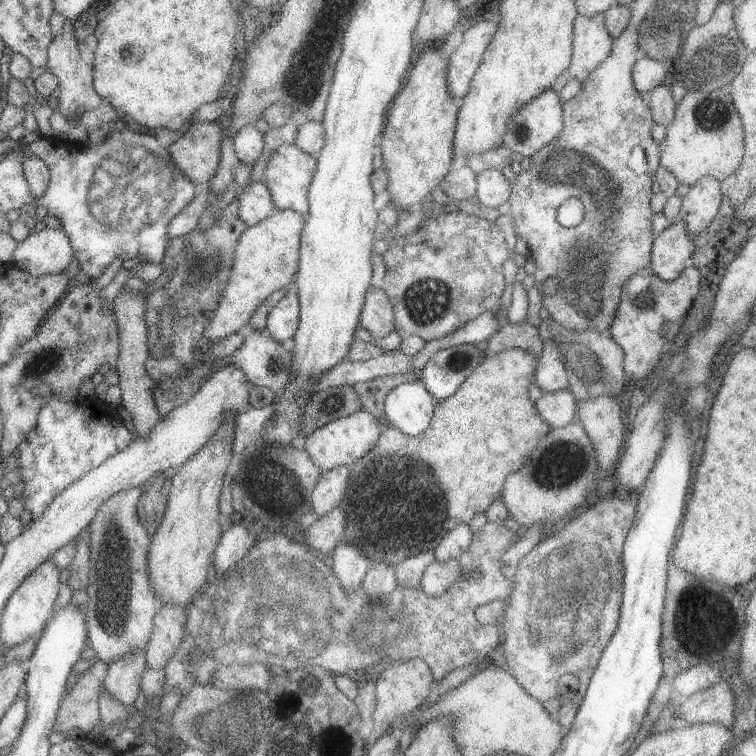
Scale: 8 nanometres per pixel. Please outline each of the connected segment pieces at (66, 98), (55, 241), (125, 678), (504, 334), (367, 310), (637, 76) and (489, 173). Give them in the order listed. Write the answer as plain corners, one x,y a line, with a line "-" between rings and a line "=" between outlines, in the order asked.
67,24
65,34
59,34
51,40
47,48
47,66
43,70
47,70
57,80
57,88
55,88
57,90
57,112
65,118
65,122
71,128
77,128
81,116
85,116
89,110
95,110
103,102
91,88
91,66
87,66
81,60
81,48
69,24
=
43,228
31,232
13,250
11,264
33,276
65,272
73,260
73,250
61,228
=
131,648
121,656
105,662
107,672
103,676
103,688
123,706
141,700
139,678
145,666
145,648
=
525,322
523,324
507,324
505,328
495,332
487,340
489,354
497,354
497,352
505,352
505,350
521,350
521,352
527,352
529,356
533,356
535,360
539,360
543,346
545,344
539,336
539,330
527,326
=
369,286
365,290
359,314
359,326
367,330
375,340
383,340
385,336
389,336
389,332
395,330
393,306
381,292
381,288
=
641,56
633,68
631,68
631,78
633,78
633,88
637,94
647,94
657,86
663,86
665,82
667,68
661,60
=
481,170
475,174
475,182
477,182
477,202
483,204
485,208
497,208
503,206
511,194
511,184
505,180
505,176
501,174
501,170

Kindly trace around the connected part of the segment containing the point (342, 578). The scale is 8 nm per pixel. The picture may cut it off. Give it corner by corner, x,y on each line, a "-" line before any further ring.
339,544
331,552
331,574
341,588
343,594
353,594
357,588
361,588
361,580
371,568
373,562
367,562
361,554
357,554
355,548
349,548
347,544

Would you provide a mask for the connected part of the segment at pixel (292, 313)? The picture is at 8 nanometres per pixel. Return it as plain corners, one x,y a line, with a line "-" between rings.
289,292
281,300
277,300
277,304
273,304
273,308
269,310
265,334
277,342
285,342
297,332
297,322
299,322
297,292

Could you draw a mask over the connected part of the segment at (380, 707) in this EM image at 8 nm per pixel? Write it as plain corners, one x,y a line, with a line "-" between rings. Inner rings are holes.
405,660
399,664
387,664
381,674
375,674
375,712
371,716
373,728
369,734
369,742
377,742
381,730
395,718
407,712
413,712
417,706
425,704
427,696
431,694
433,688
433,676
431,670
425,666
421,660

